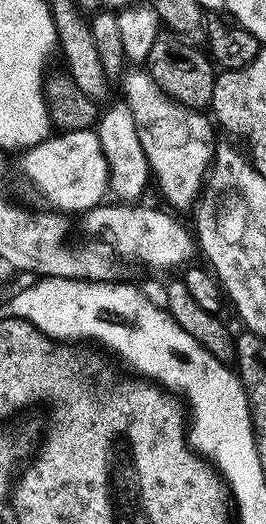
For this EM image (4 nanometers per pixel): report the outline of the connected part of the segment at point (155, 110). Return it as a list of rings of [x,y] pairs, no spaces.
[[[126,70],[124,72],[125,94],[123,94],[123,99],[128,103],[131,115],[134,117],[139,142],[149,162],[152,178],[155,180],[155,185],[157,181],[162,197],[171,206],[192,208],[196,204],[197,196],[201,194],[205,177],[209,173],[209,165],[214,162],[214,124],[208,114],[192,107],[185,107],[167,97],[155,85],[148,70],[133,70],[137,71]]]

